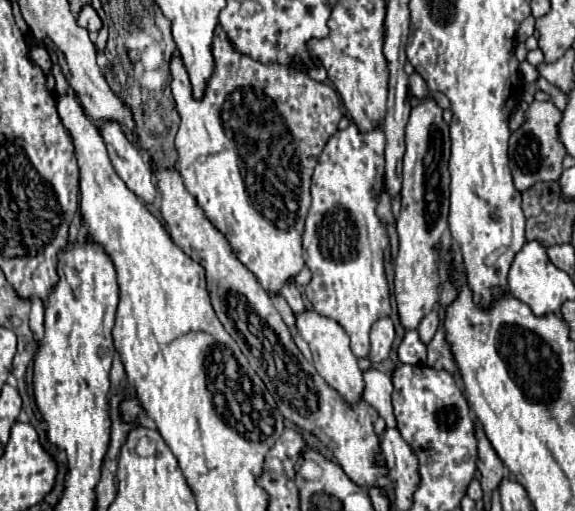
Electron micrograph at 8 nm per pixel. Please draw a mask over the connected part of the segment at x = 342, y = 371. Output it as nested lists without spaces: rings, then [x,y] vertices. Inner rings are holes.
[[[305,311],[303,315],[297,315],[297,329],[311,347],[317,373],[329,383],[329,387],[333,387],[341,395],[341,399],[347,405],[357,405],[363,399],[365,381],[361,369],[357,367],[357,359],[349,349],[349,335],[345,333],[345,329],[341,329],[341,325],[335,323],[333,319],[321,317],[315,311]]]

